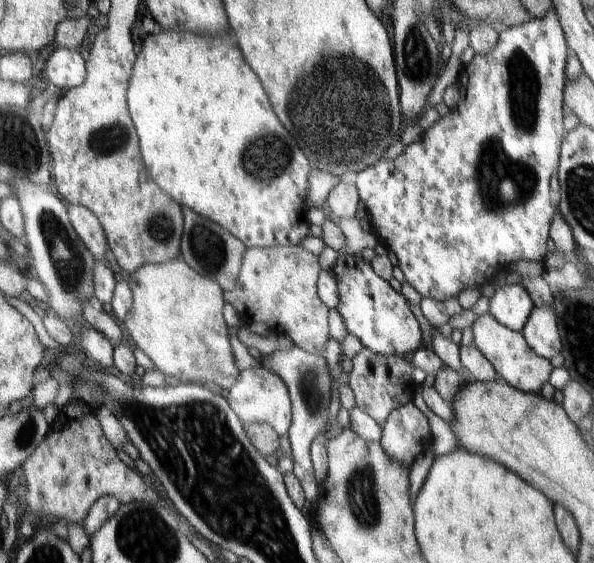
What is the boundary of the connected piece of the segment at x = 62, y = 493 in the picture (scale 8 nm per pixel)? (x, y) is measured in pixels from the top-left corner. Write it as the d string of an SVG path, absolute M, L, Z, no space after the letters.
M70 400L60 410L44 440L22 465L23 486L16 497L25 503L27 510L83 526L90 507L100 496L109 494L121 504L136 501L154 503L158 500L149 480L118 457L116 448L106 438L96 419L94 408L81 401Z

